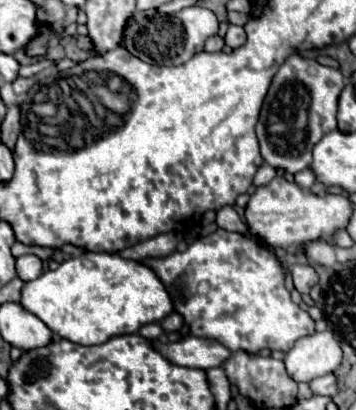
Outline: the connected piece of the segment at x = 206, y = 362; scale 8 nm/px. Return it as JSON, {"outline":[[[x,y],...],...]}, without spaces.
{"outline":[[[189,335],[187,339],[183,337],[177,343],[153,341],[153,345],[173,363],[205,371],[211,367],[221,367],[223,361],[231,357],[231,351],[225,345],[219,345],[219,341],[203,341],[203,337],[193,337],[193,335]]]}

